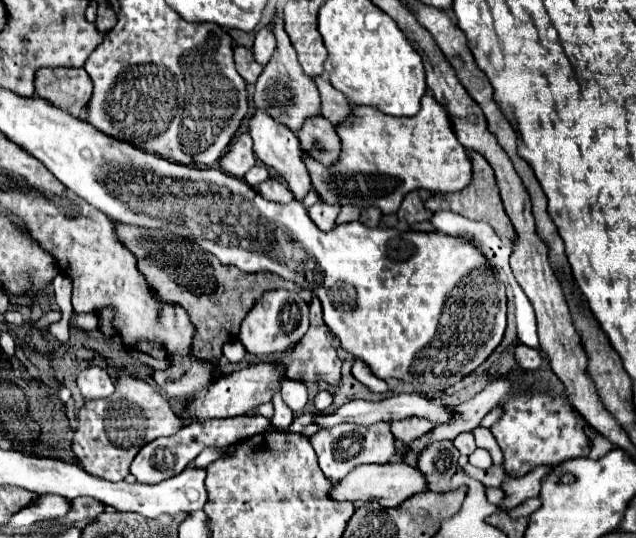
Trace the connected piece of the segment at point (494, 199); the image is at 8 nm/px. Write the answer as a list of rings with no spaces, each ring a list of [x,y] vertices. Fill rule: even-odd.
[[[468,151],[470,159],[472,159],[472,169],[474,169],[474,179],[470,181],[470,187],[464,187],[462,191],[458,193],[436,193],[432,195],[426,205],[432,209],[432,211],[438,211],[438,209],[450,209],[454,213],[462,213],[466,219],[474,219],[474,221],[486,221],[492,225],[492,229],[496,231],[498,237],[502,237],[504,241],[508,243],[514,243],[514,227],[504,211],[504,205],[502,205],[502,199],[500,199],[500,193],[498,193],[498,187],[496,187],[496,179],[494,179],[494,173],[492,173],[492,167],[488,165],[488,161],[474,153],[474,151]]]

